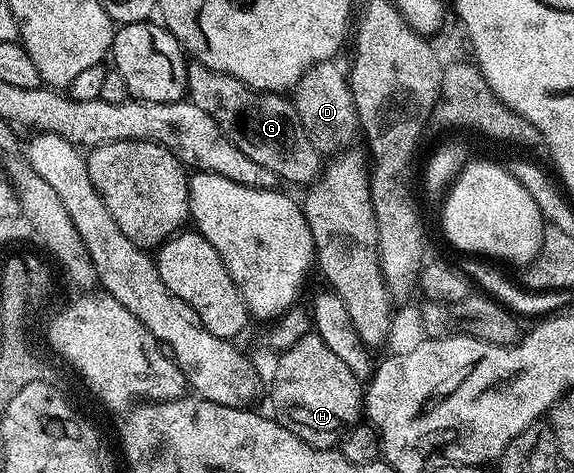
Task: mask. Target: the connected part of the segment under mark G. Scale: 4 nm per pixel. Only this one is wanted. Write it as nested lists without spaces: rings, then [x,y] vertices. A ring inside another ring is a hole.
[[[197,62],[186,65],[186,90],[191,104],[200,106],[204,114],[216,121],[216,126],[252,162],[272,170],[279,181],[309,186],[321,179],[324,156],[312,146],[297,110],[285,95],[276,92],[255,92],[244,82],[226,72],[217,72]]]

